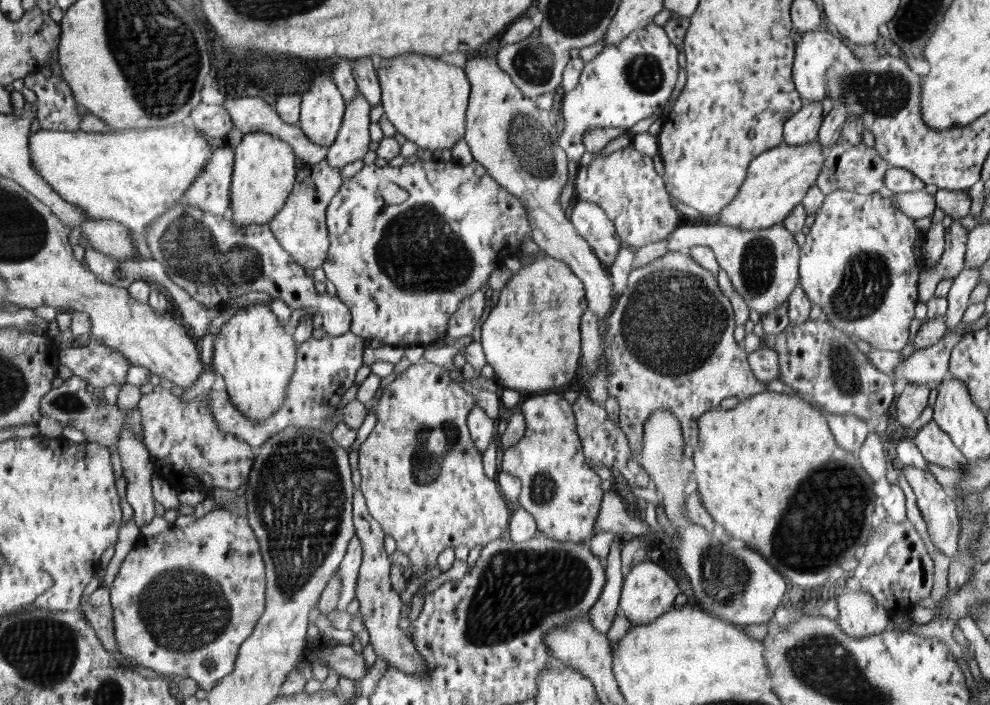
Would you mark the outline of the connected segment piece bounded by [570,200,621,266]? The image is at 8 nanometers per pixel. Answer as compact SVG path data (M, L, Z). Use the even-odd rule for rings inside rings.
M575 201L570 220L578 234L597 251L597 257L608 266L612 266L621 249L621 238L614 222L608 218L603 208L595 202Z

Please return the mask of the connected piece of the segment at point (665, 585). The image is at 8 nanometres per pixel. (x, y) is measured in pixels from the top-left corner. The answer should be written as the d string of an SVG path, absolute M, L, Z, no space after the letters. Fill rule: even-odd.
M634 562L632 570L625 579L619 600L619 608L626 618L635 625L646 625L654 622L658 617L668 613L668 610L674 606L674 598L680 594L676 580L658 564L654 562Z

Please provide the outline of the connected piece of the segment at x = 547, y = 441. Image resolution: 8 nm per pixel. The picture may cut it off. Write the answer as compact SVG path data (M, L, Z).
M549 393L525 400L520 408L526 420L524 437L515 446L500 453L498 469L517 476L522 483L518 502L520 506L534 515L537 527L543 536L558 539L560 542L584 543L596 534L594 527L602 504L600 476L592 472L582 453L582 442L576 432L576 422L572 405L562 394Z

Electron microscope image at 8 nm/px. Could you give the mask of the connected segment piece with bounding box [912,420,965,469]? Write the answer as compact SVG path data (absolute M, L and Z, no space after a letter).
M934 420L924 424L920 431L912 435L928 464L937 464L949 469L964 467L965 461L961 450L950 440L946 432L938 428Z

